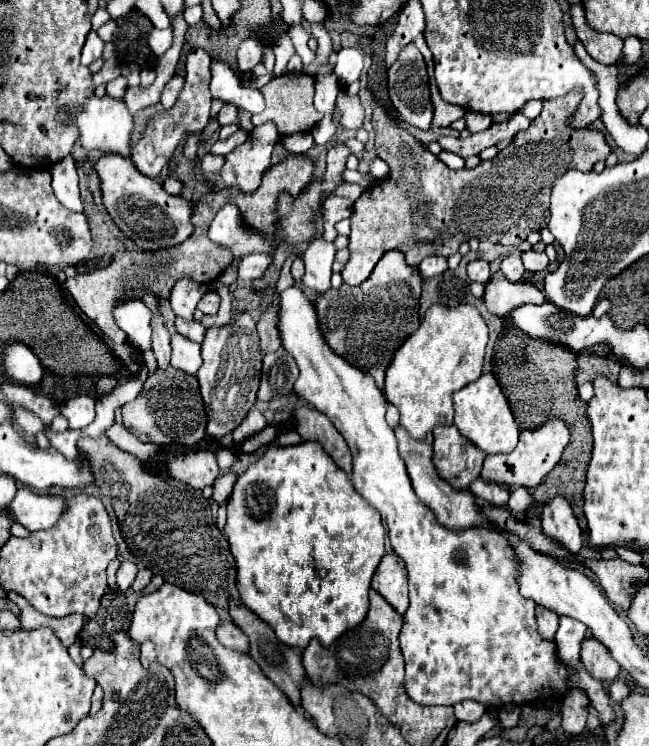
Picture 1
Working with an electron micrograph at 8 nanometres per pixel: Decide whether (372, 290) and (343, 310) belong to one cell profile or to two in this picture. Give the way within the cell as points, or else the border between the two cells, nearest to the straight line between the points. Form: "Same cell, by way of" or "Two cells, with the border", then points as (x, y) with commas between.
Same cell, by way of (361, 304)

